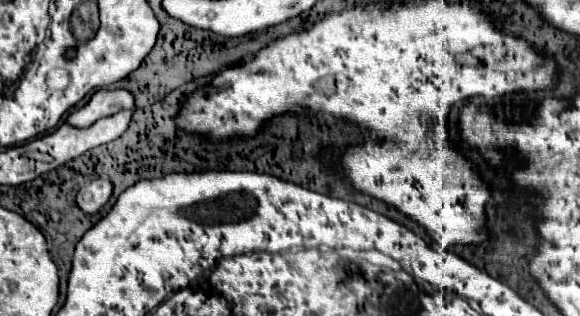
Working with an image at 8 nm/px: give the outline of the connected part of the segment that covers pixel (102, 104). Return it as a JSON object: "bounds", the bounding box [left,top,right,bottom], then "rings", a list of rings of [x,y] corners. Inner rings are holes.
{"bounds":[68,89,134,127],"rings":[[[100,89],[92,99],[68,117],[70,125],[88,127],[104,115],[114,115],[122,109],[134,109],[134,95],[126,89]]]}

